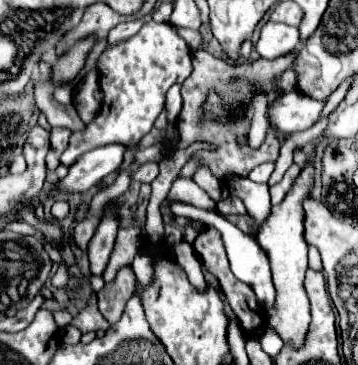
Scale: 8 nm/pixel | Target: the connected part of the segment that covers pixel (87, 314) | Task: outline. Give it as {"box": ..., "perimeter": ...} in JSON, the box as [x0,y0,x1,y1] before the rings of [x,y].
{"box":[71,298,109,332],"perimeter":[[[91,298],[87,302],[87,306],[83,310],[79,310],[79,314],[73,318],[71,322],[73,326],[77,326],[81,332],[89,332],[89,330],[97,330],[97,332],[105,332],[109,328],[107,320],[101,316],[101,312],[97,310],[97,300]]]}

